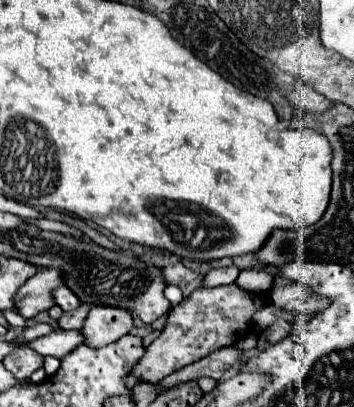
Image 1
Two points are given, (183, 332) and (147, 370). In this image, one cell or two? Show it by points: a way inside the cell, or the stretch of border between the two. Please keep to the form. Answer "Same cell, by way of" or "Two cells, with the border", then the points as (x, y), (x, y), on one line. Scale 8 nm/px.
Same cell, by way of (160, 349)

